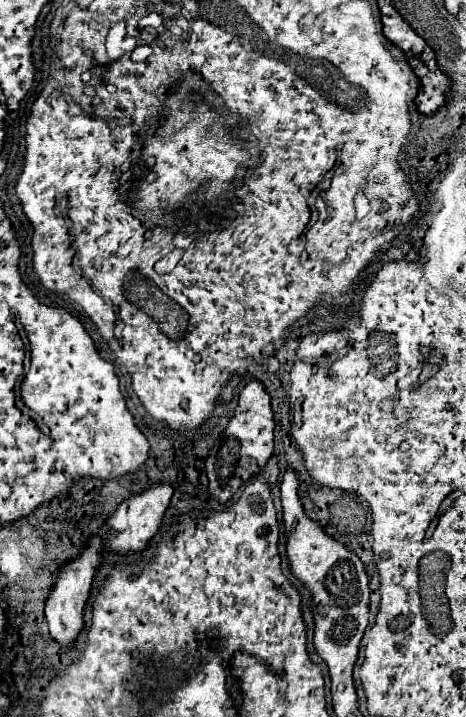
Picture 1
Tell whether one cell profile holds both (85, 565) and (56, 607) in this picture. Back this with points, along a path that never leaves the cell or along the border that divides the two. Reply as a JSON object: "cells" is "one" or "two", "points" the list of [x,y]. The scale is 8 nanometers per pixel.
{"cells":"one","points":[[76,587],[57,603]]}

